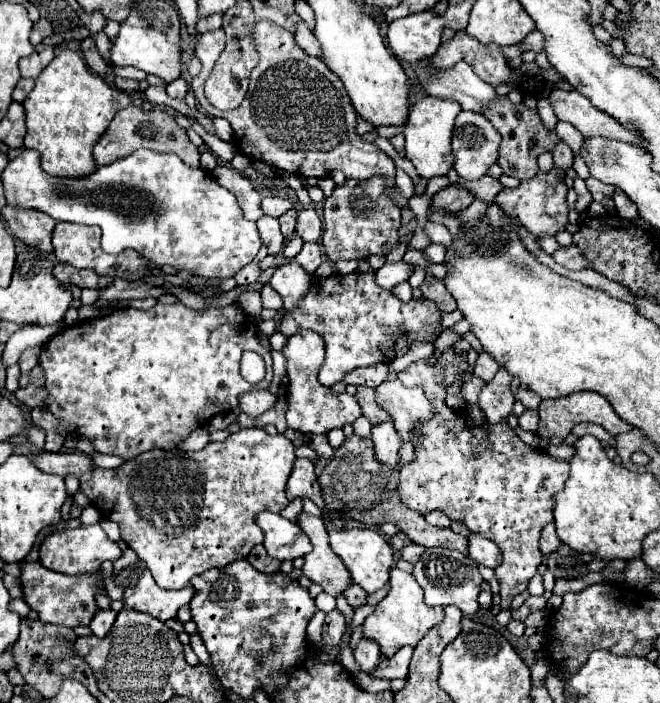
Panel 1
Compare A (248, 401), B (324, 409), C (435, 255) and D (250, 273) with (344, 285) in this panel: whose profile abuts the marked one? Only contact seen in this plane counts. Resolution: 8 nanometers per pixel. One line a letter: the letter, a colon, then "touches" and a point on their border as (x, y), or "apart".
A: apart
B: touches (324, 352)
C: apart
D: apart

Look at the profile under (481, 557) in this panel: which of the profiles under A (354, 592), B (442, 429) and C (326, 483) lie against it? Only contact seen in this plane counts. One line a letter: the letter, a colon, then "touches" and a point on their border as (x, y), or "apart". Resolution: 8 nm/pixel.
A: apart
B: touches (495, 544)
C: touches (468, 546)

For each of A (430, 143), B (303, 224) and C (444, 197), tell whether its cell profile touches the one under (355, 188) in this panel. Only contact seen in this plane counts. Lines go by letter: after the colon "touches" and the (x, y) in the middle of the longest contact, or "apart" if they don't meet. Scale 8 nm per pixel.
A: apart
B: touches (322, 228)
C: apart

